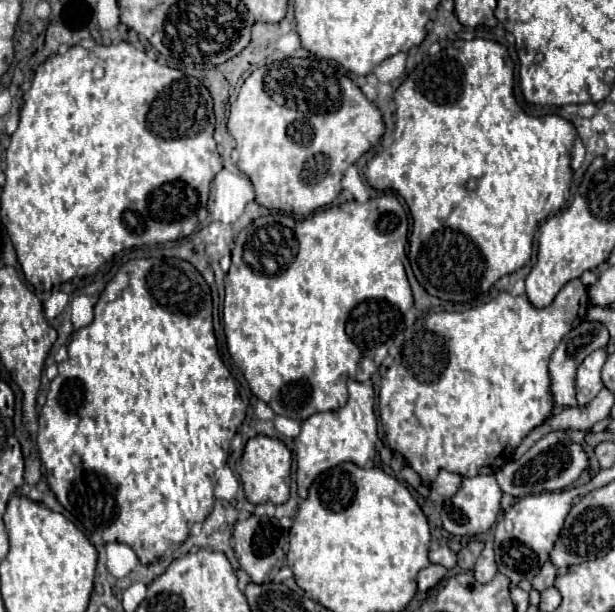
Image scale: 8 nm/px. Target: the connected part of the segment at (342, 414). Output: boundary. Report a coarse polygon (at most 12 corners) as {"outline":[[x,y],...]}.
{"outline":[[347,382],[349,402],[309,416],[295,438],[297,488],[375,456],[375,392]]}

